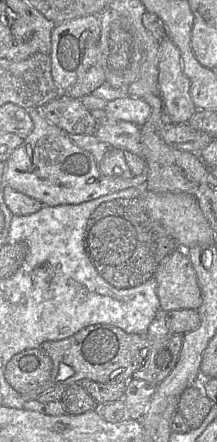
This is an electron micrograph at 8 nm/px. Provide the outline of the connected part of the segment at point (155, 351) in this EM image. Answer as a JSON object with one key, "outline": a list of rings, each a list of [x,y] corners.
{"outline":[[[182,334],[168,336],[150,342],[148,359],[135,371],[132,378],[158,384],[164,380],[179,359],[183,344]]]}

